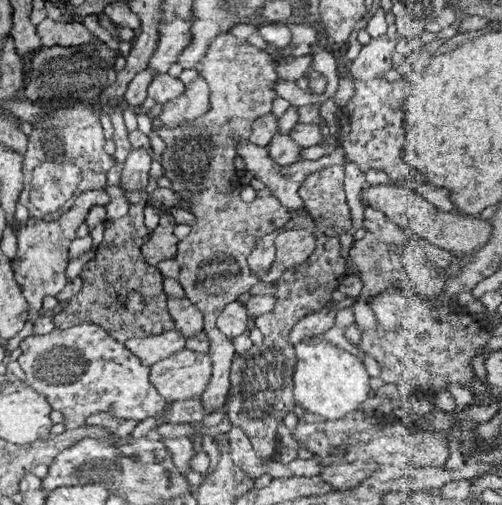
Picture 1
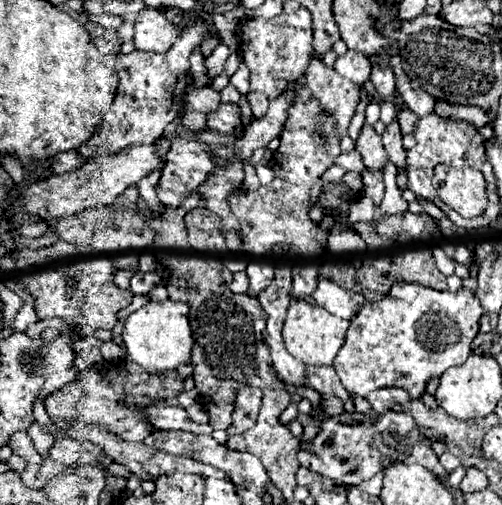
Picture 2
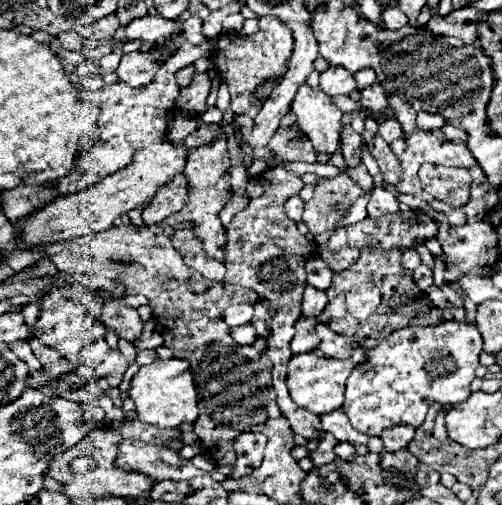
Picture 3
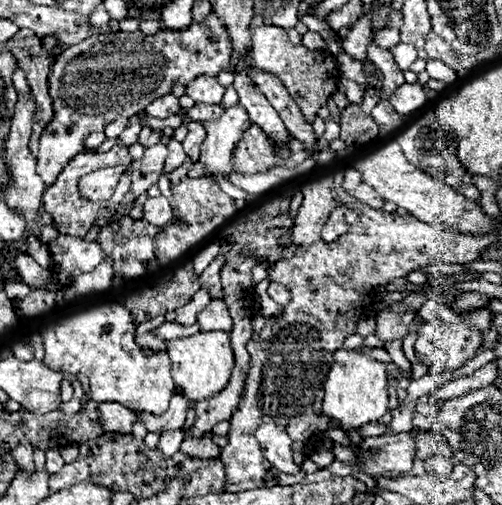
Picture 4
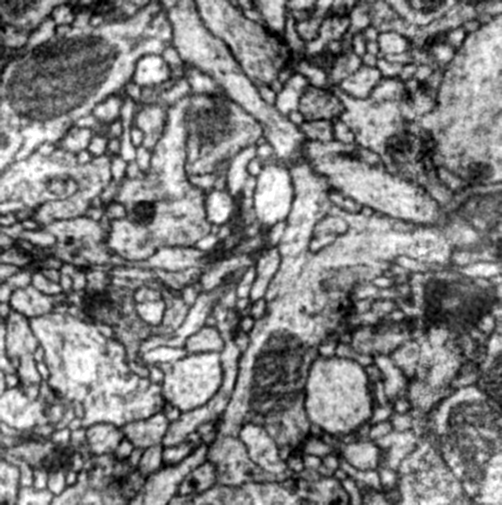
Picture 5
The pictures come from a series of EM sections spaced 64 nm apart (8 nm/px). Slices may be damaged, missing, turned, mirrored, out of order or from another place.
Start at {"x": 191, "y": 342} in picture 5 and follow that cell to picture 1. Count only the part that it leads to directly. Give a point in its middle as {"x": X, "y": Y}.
{"x": 188, "y": 320}

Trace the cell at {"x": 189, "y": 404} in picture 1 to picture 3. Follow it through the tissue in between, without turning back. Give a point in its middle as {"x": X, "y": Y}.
{"x": 337, "y": 423}

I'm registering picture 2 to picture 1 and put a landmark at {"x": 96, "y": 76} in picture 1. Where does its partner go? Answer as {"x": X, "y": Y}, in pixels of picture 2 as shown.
{"x": 422, "y": 61}

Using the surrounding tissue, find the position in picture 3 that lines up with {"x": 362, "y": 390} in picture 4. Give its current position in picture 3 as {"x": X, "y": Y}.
{"x": 161, "y": 397}

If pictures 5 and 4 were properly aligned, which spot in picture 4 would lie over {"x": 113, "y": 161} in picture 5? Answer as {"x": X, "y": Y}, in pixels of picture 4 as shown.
{"x": 158, "y": 156}

